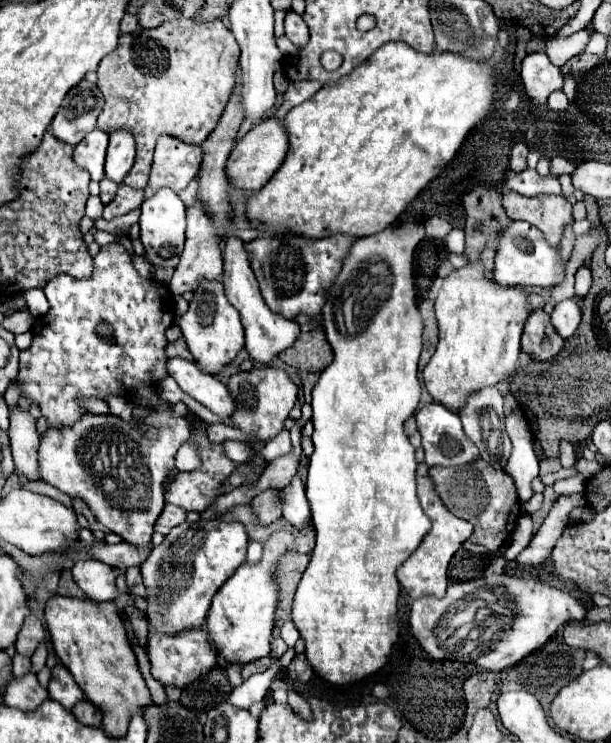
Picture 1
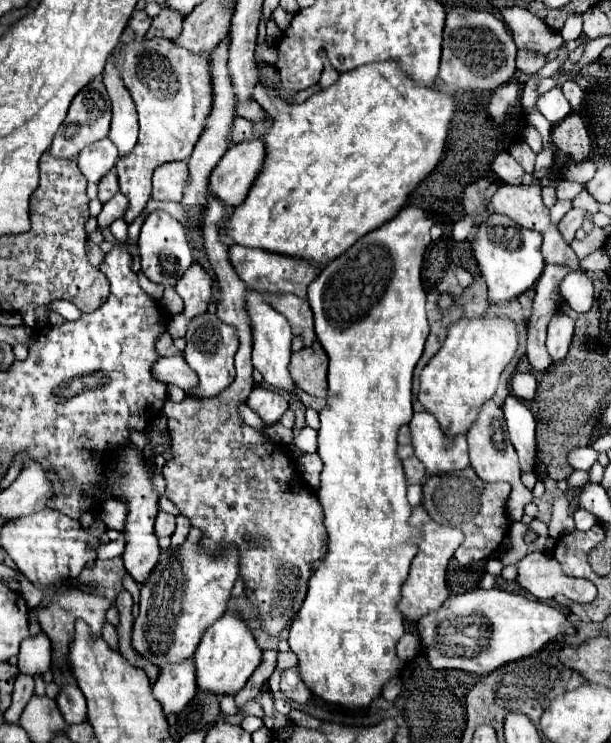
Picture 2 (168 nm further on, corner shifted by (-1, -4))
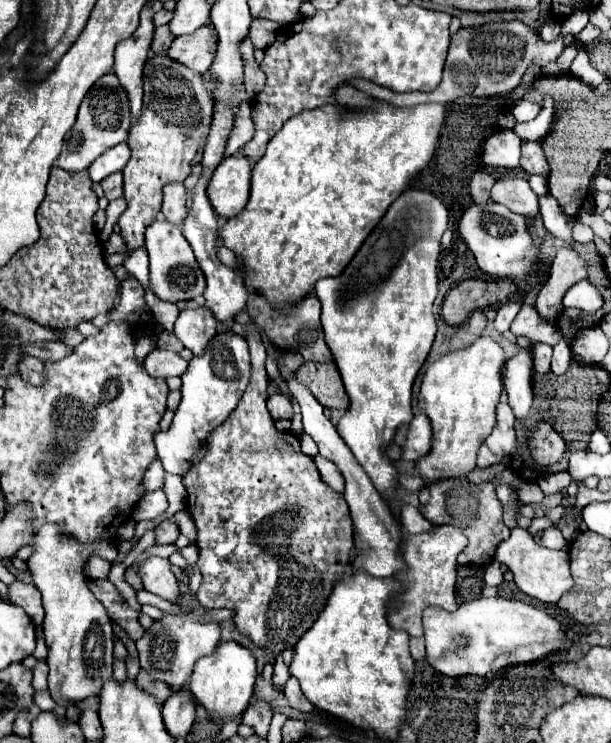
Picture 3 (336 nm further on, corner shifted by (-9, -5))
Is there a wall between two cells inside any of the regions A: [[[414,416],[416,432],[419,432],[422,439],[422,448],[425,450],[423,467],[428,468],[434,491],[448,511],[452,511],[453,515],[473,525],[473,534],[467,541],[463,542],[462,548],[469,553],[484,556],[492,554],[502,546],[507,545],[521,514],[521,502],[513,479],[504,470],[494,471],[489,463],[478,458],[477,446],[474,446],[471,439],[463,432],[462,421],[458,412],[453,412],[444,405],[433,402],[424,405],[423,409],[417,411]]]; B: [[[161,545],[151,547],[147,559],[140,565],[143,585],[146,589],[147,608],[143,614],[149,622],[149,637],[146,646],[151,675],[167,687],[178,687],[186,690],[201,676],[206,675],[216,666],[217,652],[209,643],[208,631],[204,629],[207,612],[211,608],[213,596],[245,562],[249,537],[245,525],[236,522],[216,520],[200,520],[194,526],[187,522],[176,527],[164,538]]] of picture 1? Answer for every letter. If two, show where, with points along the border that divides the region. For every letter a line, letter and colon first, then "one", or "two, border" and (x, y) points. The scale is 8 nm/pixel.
A: two, border (477, 459), (462, 465), (433, 465), (428, 468)
B: two, border (202, 625), (172, 635), (158, 633), (150, 628)

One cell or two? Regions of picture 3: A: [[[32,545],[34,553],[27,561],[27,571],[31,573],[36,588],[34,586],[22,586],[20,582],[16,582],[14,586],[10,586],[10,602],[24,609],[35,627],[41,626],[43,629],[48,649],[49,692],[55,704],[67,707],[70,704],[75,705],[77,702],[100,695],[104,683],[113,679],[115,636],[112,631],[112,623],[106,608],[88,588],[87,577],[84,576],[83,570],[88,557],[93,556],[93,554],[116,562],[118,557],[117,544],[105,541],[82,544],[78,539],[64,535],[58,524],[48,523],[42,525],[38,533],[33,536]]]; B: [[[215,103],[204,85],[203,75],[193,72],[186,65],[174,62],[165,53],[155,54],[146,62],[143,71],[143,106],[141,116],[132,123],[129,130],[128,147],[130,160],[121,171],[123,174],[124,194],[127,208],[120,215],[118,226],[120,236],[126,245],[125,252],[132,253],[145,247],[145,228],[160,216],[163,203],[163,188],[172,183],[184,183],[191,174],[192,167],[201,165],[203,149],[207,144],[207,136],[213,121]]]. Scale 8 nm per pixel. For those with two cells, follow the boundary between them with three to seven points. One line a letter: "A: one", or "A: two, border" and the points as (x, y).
A: two, border (37, 587), (41, 594), (44, 611), (41, 625)
B: one

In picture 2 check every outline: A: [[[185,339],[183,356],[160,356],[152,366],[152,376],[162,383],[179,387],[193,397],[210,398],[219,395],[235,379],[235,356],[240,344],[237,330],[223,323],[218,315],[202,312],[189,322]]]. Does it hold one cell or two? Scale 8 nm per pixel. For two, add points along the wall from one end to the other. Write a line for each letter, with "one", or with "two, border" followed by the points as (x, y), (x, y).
A: two, border (183, 355), (183, 359), (195, 373), (198, 381), (191, 394)

